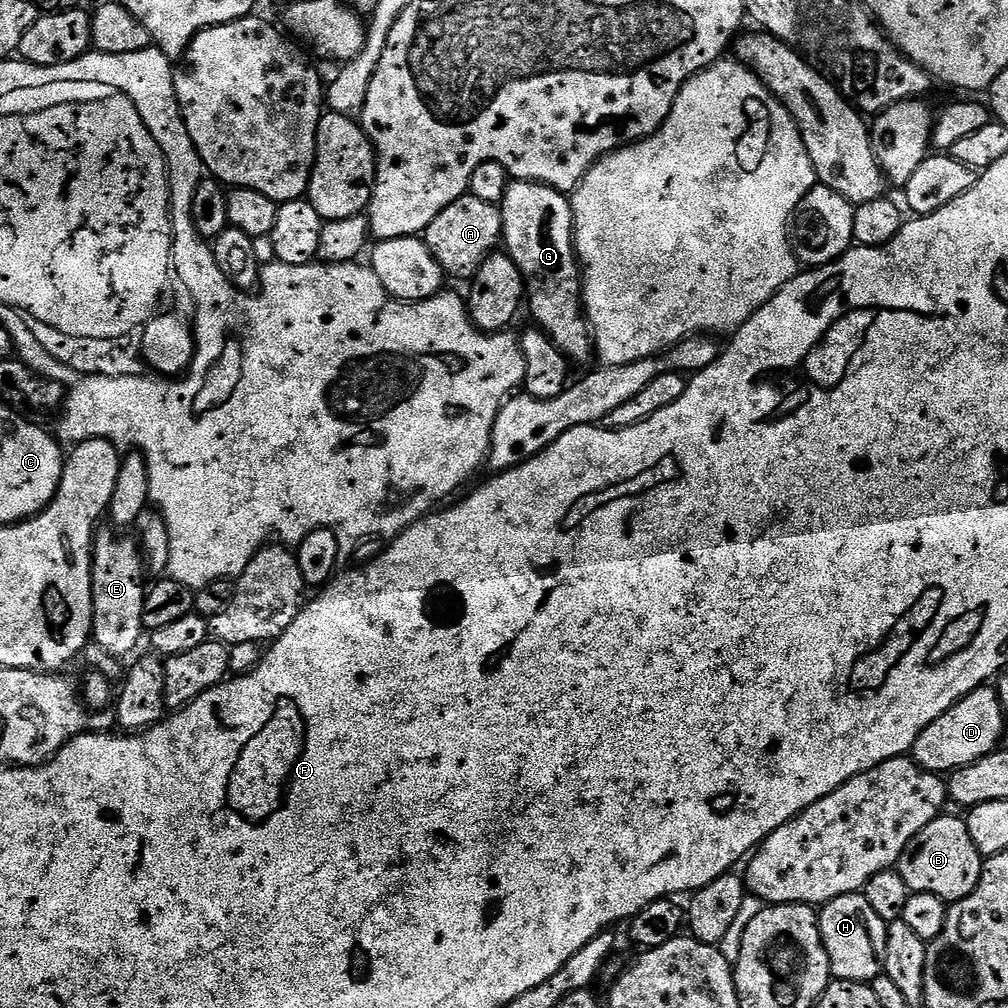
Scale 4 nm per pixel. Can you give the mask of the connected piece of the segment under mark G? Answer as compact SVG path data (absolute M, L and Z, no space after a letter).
M512 180L506 198L498 205L502 214L506 254L524 274L526 312L536 319L535 327L547 334L559 346L569 361L584 364L594 356L594 341L582 303L582 269L576 254L576 237L572 223L572 202L565 193L554 190L549 184L535 180Z

